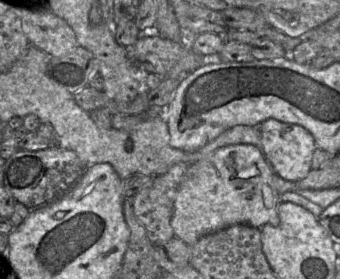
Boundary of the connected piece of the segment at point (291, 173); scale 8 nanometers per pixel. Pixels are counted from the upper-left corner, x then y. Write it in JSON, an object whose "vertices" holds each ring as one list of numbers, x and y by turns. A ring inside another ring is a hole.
{"vertices":[[276,119,265,120,258,128,261,150,273,171,288,181,305,178,317,148,312,134,300,125]]}

